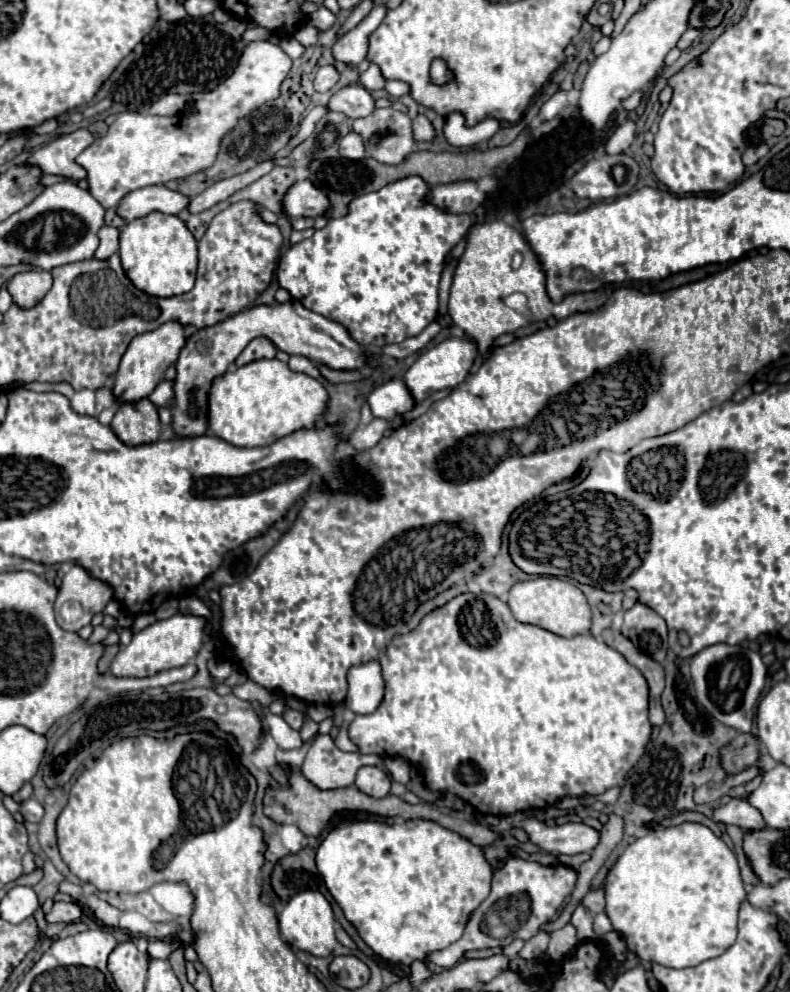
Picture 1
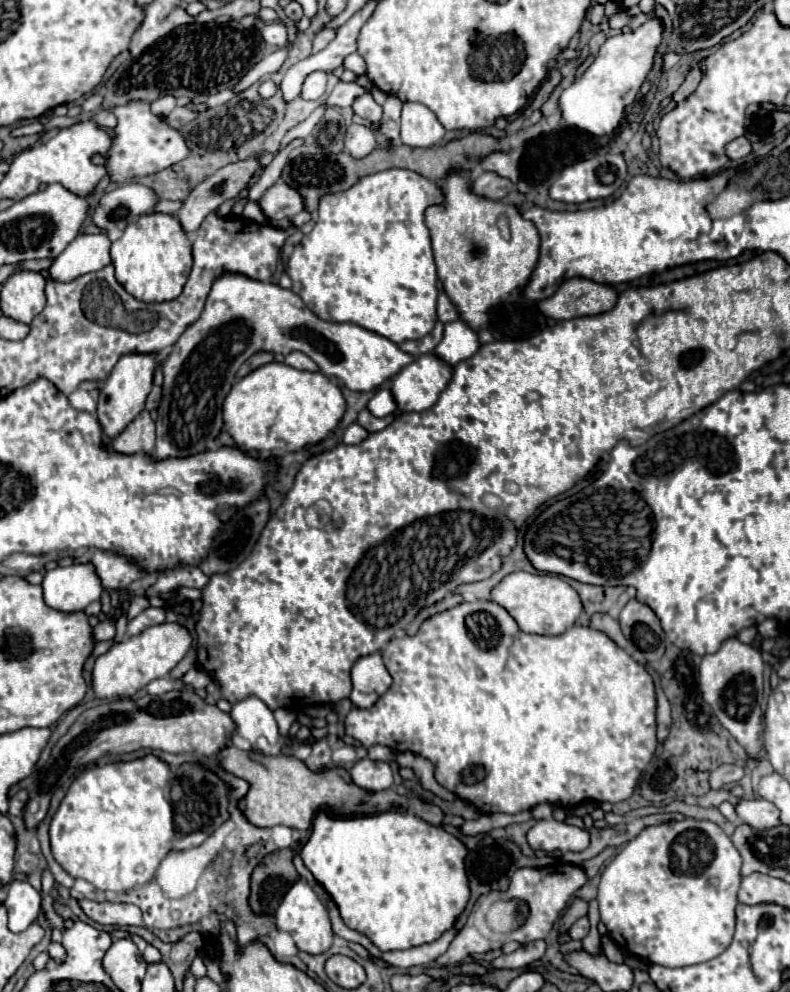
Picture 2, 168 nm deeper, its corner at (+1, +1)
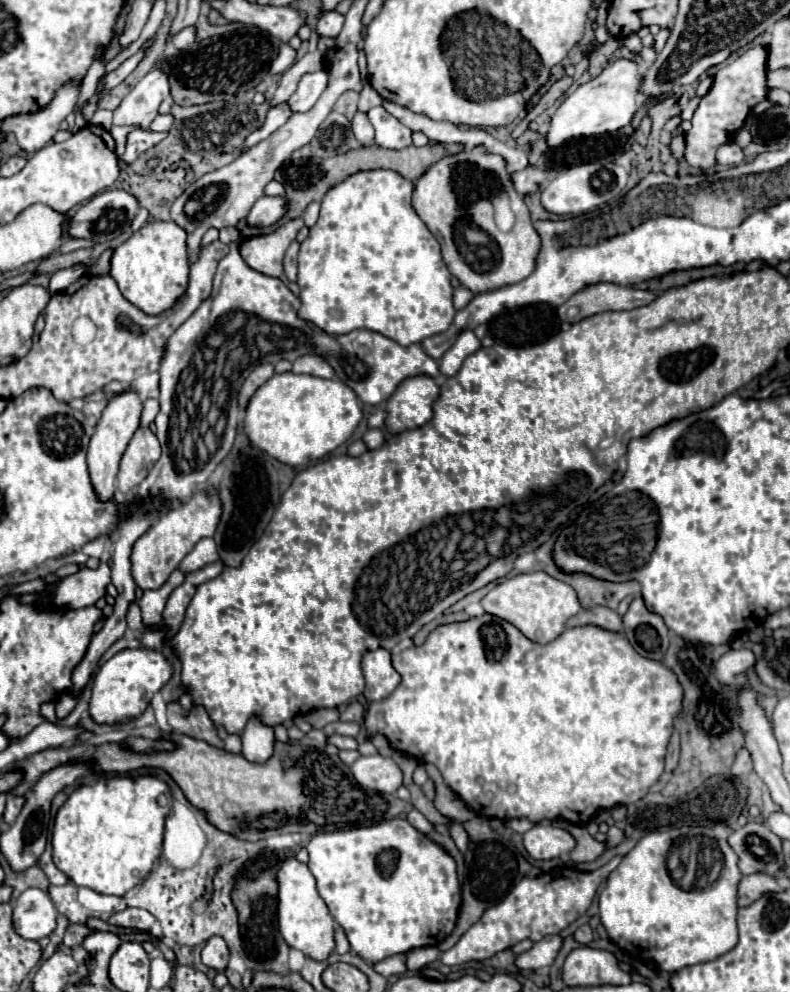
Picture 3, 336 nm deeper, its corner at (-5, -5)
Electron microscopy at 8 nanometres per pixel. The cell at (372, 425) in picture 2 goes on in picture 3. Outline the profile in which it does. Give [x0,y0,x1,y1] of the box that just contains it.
[363,429,385,449]

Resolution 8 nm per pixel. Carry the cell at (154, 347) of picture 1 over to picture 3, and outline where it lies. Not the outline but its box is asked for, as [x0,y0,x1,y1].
[87,391,141,503]

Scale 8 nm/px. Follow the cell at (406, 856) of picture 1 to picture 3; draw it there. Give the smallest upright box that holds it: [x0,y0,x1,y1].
[307,817,461,967]

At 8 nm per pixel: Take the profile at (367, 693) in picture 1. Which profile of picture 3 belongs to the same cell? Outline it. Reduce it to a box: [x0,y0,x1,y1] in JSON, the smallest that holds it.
[363,647,401,701]

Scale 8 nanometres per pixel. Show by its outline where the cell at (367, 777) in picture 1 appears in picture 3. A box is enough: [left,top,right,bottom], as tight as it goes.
[351,755,403,793]

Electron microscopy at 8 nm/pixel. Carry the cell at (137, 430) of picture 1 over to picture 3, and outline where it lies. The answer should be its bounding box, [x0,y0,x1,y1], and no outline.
[117,427,161,493]

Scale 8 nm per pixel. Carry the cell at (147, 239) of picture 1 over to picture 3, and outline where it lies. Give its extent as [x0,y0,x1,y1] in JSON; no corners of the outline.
[109,221,189,315]

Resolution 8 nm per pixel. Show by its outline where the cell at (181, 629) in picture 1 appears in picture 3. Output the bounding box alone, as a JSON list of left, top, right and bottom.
[89,647,171,725]

